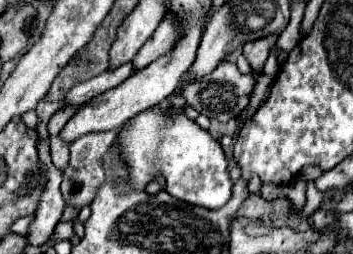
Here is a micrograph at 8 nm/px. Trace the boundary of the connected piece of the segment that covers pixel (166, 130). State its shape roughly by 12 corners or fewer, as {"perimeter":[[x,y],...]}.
{"perimeter":[[141,112],[117,146],[131,188],[161,170],[177,200],[231,198],[221,144],[185,112]]}

